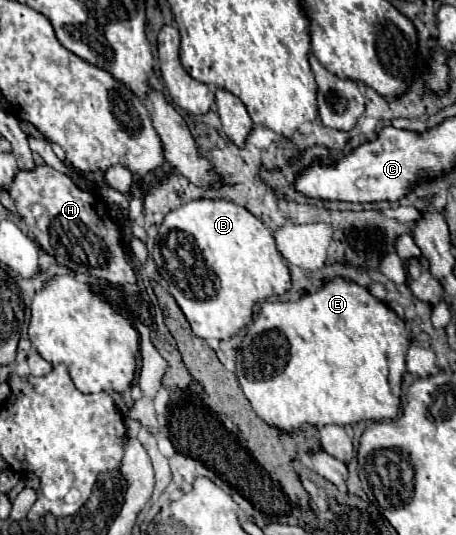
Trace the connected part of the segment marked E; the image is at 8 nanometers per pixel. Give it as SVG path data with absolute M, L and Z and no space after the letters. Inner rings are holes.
M334 277L328 283L324 283L318 291L306 293L300 297L298 303L292 301L264 301L260 305L260 313L252 321L252 325L246 329L244 339L242 339L242 365L236 367L236 377L240 381L240 387L250 401L252 409L260 419L264 419L268 425L278 427L280 431L294 431L294 429L304 429L304 423L312 427L322 427L322 425L354 425L358 421L382 421L382 419L394 419L398 415L400 407L400 385L402 385L402 375L406 371L406 349L410 347L410 335L404 325L404 321L382 301L378 301L370 291L350 279L344 277Z

